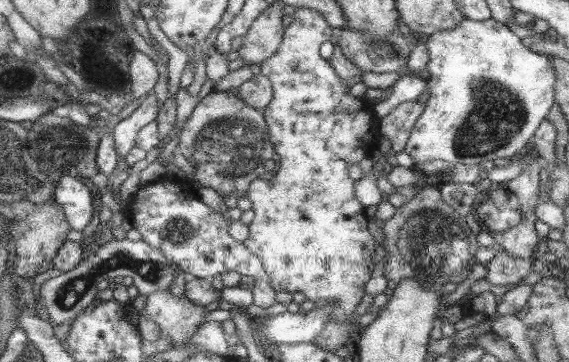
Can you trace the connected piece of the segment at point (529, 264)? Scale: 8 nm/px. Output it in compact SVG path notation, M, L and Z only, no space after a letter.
M496 246L496 255L487 264L488 272L482 281L485 289L515 284L533 272L538 265L531 258L514 258L505 253L502 247Z

